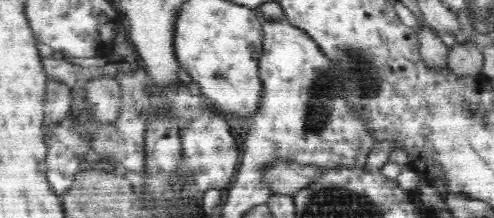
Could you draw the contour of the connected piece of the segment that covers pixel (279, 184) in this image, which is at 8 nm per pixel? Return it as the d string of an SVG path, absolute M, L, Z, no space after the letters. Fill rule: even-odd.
M277 161L265 167L263 178L274 194L292 195L306 188L309 183L313 183L326 170L323 166Z

